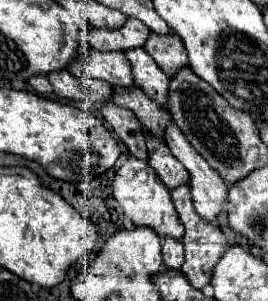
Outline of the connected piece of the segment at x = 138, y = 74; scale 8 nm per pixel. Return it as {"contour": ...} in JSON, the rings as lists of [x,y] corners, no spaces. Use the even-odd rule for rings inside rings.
{"contour":[[[128,49],[124,51],[132,65],[132,77],[134,85],[140,87],[146,95],[156,99],[162,107],[166,107],[166,95],[168,95],[168,75],[156,65],[156,61],[142,49]]]}

